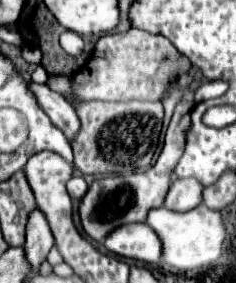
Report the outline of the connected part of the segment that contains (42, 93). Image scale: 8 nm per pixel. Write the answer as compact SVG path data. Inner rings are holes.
M29 80L27 86L29 86L29 92L33 92L33 96L37 98L43 112L51 118L51 122L59 130L63 130L67 140L73 140L73 136L79 130L79 118L77 118L73 106L61 94L53 92L47 84L37 84L37 82Z

